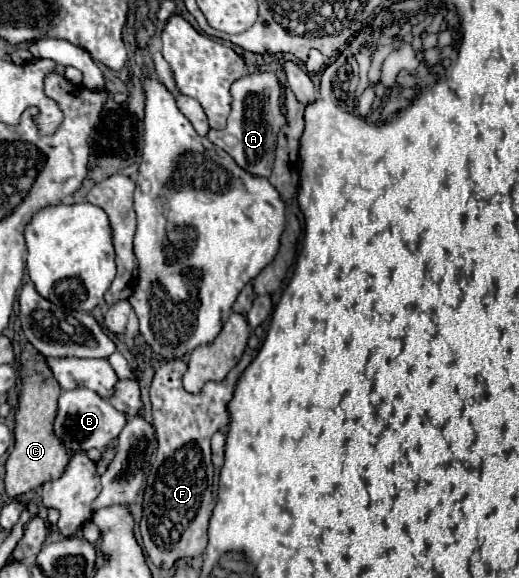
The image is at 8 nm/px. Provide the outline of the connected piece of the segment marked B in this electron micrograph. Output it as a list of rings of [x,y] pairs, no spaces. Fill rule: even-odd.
[[[76,387],[60,393],[58,399],[58,413],[54,419],[54,435],[64,443],[66,449],[72,453],[82,453],[88,449],[106,449],[106,443],[110,439],[116,439],[126,423],[126,417],[114,409],[104,397],[98,393],[86,389],[86,387]]]

